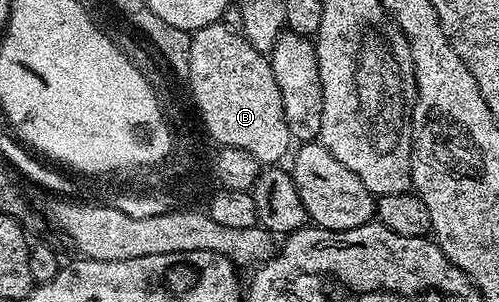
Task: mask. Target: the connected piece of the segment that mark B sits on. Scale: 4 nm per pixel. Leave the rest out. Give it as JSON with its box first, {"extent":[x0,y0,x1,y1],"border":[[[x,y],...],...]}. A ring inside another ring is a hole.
{"extent":[189,24,293,166],"border":[[[210,24],[190,33],[192,45],[189,57],[189,82],[199,99],[203,114],[211,130],[223,144],[247,150],[263,166],[275,166],[287,151],[293,148],[289,126],[285,122],[285,106],[281,102],[281,90],[277,90],[277,78],[273,78],[270,59],[259,52],[238,31],[225,25]]]}

